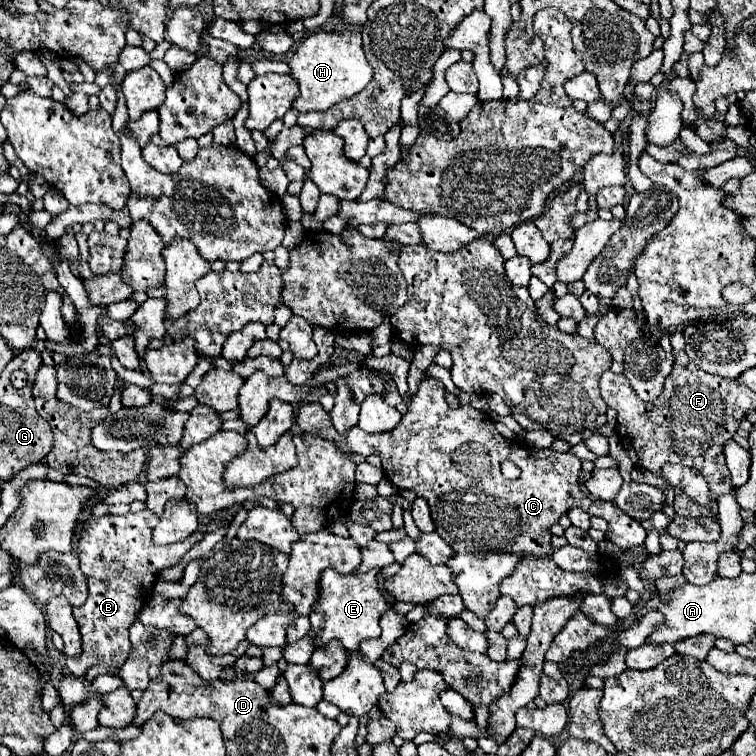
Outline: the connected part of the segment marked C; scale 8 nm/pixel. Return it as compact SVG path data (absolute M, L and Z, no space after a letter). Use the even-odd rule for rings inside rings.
M428 377L422 379L416 395L412 397L412 403L402 417L402 421L392 429L376 435L368 435L358 425L348 429L346 435L340 435L336 427L332 427L332 421L328 419L328 411L318 401L306 403L300 407L296 415L296 423L304 433L314 433L322 439L328 439L334 445L346 445L354 453L368 457L368 453L376 453L382 459L384 475L390 483L394 483L398 489L412 489L418 497L426 497L432 519L436 525L436 533L452 545L454 553L488 553L488 551L512 551L518 555L534 555L534 557L546 557L553 552L551 544L552 534L550 527L566 515L572 507L584 509L588 515L602 517L608 521L608 539L618 545L620 549L632 549L636 545L644 545L646 529L634 521L632 517L624 515L620 507L616 507L612 501L592 501L578 489L578 475L580 475L580 459L572 453L558 453L554 449L536 449L520 439L506 439L502 437L488 413L478 411L470 405L460 405L452 409L446 401L446 387L440 379ZM508 459L516 463L522 469L522 475L514 481L508 481L500 473L500 463Z

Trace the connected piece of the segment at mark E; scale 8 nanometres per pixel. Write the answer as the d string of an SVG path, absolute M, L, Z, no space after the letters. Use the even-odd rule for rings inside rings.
M326 569L320 577L320 599L310 615L312 629L310 635L316 635L316 647L324 647L332 639L340 639L340 643L354 651L360 647L364 639L380 637L380 615L388 609L384 595L378 589L378 569L372 569L362 575L340 575L336 569Z

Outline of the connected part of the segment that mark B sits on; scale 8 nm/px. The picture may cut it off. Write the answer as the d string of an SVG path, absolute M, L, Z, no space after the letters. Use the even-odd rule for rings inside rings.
M148 509L140 513L126 513L124 517L110 515L88 521L88 527L78 541L78 557L80 567L88 577L90 593L86 603L74 609L82 635L82 655L66 659L66 665L74 677L86 675L86 671L94 665L106 663L120 667L120 663L128 659L132 651L128 629L152 597L160 571L174 567L206 535L206 525L200 525L192 537L176 545L160 547L152 543L152 529L156 523L158 515Z

